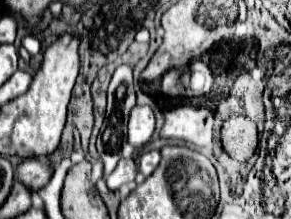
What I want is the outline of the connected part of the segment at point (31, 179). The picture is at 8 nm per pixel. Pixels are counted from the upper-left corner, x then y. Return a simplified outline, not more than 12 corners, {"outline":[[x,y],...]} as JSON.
{"outline":[[24,159],[16,167],[16,181],[32,189],[46,185],[52,165]]}

